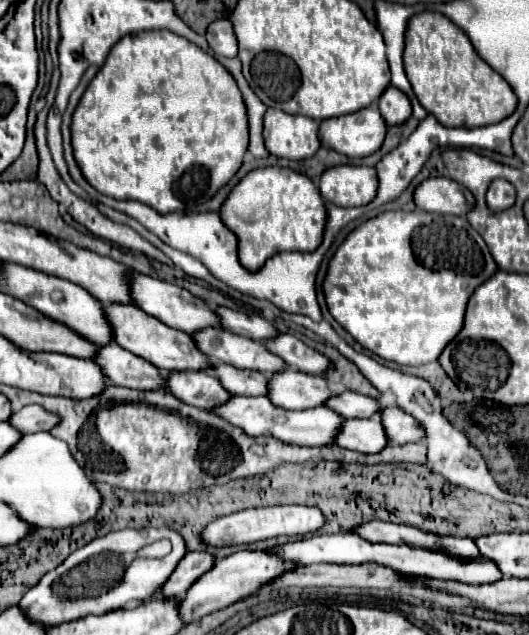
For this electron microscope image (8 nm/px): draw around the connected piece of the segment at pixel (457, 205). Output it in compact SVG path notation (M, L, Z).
M430 177L414 189L414 203L428 213L464 217L474 207L474 197L450 177Z

